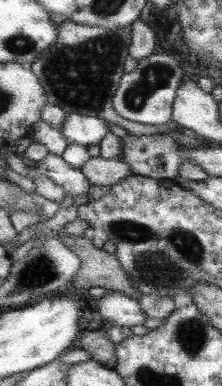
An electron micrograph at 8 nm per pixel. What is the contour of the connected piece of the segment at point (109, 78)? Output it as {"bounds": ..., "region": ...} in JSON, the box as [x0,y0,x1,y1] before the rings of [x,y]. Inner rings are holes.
{"bounds":[30,20,131,126],"region":[[[66,20],[58,25],[58,42],[30,66],[39,76],[50,102],[68,114],[100,116],[124,126],[124,120],[114,108],[114,97],[124,76],[124,61],[131,44],[131,27],[117,29],[88,26]]]}

